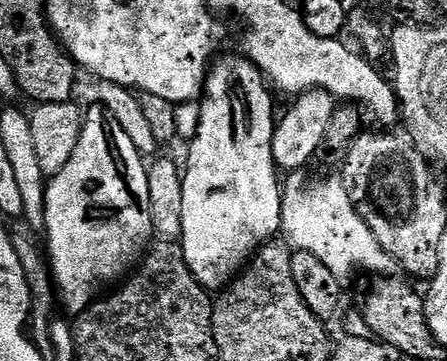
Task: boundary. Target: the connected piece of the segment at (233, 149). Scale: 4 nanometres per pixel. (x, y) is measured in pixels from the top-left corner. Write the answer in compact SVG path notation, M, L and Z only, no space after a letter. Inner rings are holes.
M245 56L221 57L211 64L206 75L206 88L200 101L199 130L189 142L190 154L186 157L186 165L184 161L182 174L184 207L180 244L192 275L207 291L225 290L254 254L281 230L284 196L280 177L278 181L280 170L272 155L276 112L270 98L271 86Z

